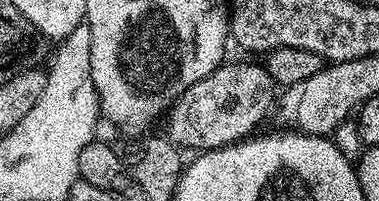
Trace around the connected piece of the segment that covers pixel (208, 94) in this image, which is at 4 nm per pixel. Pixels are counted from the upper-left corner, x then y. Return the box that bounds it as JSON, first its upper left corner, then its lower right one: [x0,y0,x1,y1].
[166,62,276,152]

